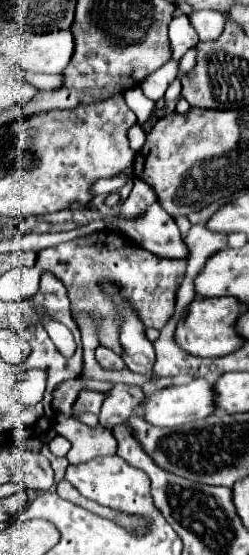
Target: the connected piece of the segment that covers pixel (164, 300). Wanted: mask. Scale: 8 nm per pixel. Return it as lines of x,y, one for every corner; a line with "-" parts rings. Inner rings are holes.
98,231
40,251
36,267
40,271
50,271
64,283
64,287
68,289
72,313
86,313
92,319
96,319
98,343
112,349
114,353
120,353
120,319
116,313
114,299
110,295
104,295
102,291
102,279
114,281
120,287
126,305
130,305
132,311
136,311
144,325
160,329
174,311
174,293
178,289
178,279
184,275
186,261
156,257
154,253
142,249
132,239
120,233

